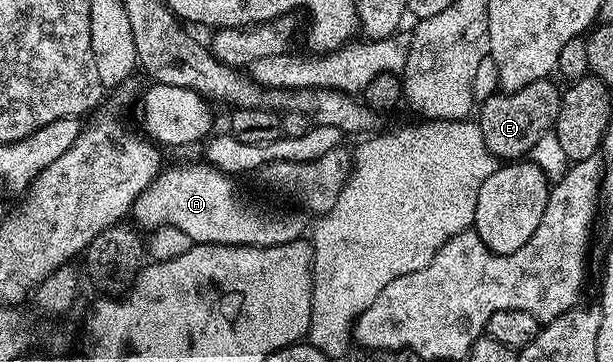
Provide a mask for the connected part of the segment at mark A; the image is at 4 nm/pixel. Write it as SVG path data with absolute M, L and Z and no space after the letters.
M207 162L165 166L156 180L133 204L130 215L147 229L173 226L182 229L193 243L217 243L235 247L273 247L304 239L310 223L299 210L289 215L275 215L236 192L237 180Z

